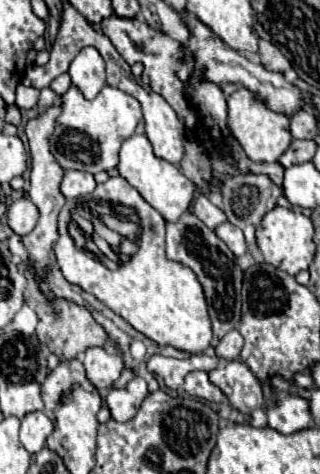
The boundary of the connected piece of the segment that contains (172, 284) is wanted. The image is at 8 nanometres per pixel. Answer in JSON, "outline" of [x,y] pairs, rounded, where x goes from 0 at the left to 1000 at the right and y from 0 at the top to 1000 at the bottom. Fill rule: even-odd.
{"outline":[[[378,371],[341,376],[328,388],[303,388],[297,418],[384,430],[422,439],[441,460],[441,502],[434,527],[409,540],[403,553],[378,557],[366,570],[334,565],[291,532],[241,523],[216,498],[213,475],[222,447],[194,439],[181,460],[184,511],[172,515],[178,557],[197,582],[253,603],[266,616],[291,620],[334,650],[397,675],[422,696],[484,717],[497,730],[541,730],[591,747],[628,747],[659,726],[659,679],[647,662],[647,633],[634,603],[597,565],[566,553],[541,553],[516,540],[516,464],[509,456],[466,435],[447,414]]]}

